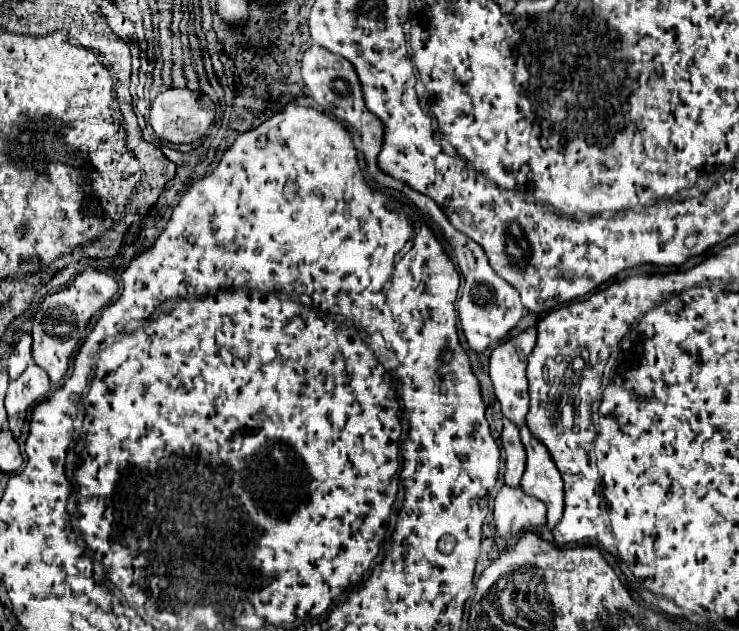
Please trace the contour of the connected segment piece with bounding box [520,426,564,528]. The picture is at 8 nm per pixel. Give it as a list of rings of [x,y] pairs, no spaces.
[[[526,426],[520,428],[522,444],[526,448],[526,470],[520,480],[520,488],[526,494],[542,500],[548,506],[548,526],[554,528],[564,510],[564,490],[558,468],[552,464],[550,452],[540,440],[536,440]]]

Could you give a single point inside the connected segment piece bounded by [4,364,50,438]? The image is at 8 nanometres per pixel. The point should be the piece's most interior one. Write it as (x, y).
(33, 385)

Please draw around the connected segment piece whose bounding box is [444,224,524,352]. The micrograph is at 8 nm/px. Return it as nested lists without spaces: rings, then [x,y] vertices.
[[[450,224],[444,230],[444,234],[454,248],[460,272],[464,276],[464,290],[462,290],[462,298],[458,302],[458,314],[460,314],[464,334],[468,338],[468,346],[474,352],[484,352],[488,346],[494,346],[496,342],[500,344],[508,336],[508,332],[522,318],[524,306],[520,302],[518,292],[490,268],[484,250],[472,238],[460,234]]]

